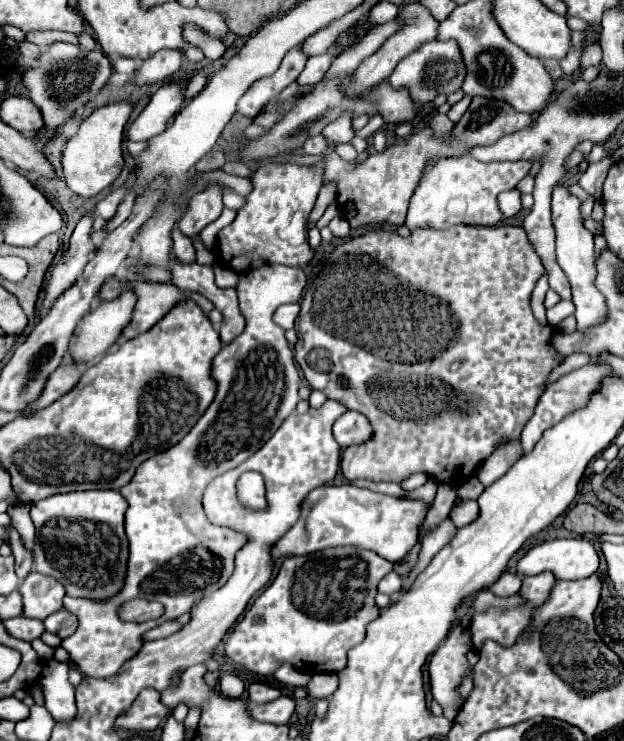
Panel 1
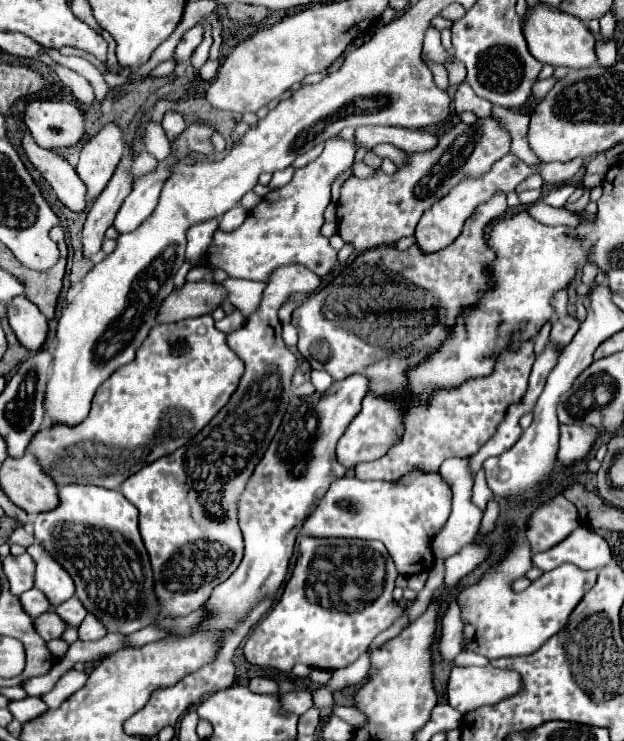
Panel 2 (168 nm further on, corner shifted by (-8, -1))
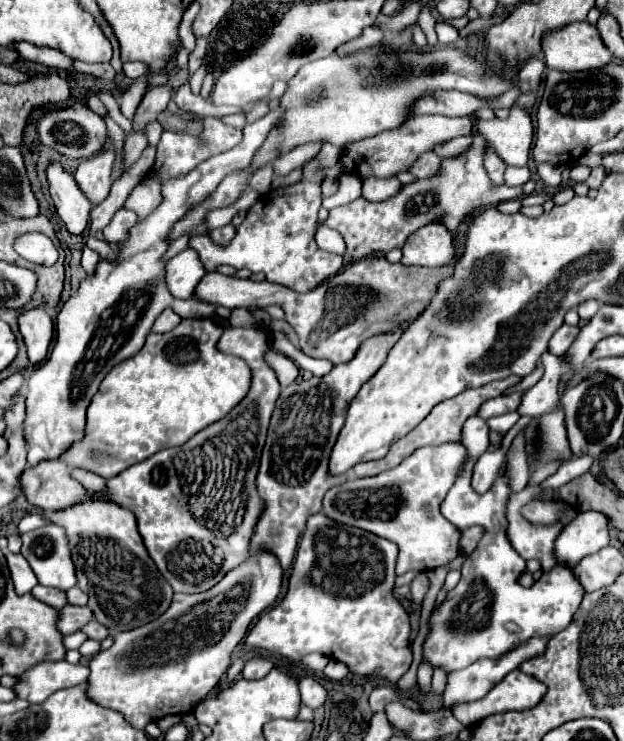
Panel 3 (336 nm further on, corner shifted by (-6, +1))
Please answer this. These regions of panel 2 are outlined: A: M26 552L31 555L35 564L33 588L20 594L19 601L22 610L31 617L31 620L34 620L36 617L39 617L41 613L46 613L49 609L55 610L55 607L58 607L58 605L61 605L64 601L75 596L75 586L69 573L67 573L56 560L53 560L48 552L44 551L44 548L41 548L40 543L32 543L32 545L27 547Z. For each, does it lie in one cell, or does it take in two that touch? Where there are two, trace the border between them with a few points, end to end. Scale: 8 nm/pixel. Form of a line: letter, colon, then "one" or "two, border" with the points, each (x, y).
A: two, border (33, 588), (37, 588), (43, 594), (50, 608)

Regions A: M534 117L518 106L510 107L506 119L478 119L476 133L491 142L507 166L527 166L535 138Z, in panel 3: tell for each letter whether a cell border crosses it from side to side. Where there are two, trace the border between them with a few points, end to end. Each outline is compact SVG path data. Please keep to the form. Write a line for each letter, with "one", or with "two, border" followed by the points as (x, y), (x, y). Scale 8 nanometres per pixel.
A: one

